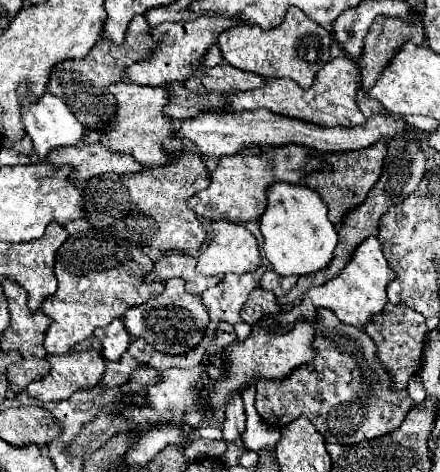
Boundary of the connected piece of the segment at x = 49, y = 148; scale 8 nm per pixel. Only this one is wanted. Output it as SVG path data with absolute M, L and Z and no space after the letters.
M25 86L19 88L19 100L23 106L23 124L25 124L25 132L29 134L29 138L33 140L33 154L37 156L37 160L41 164L47 162L49 152L53 152L55 148L63 148L63 146L81 146L85 144L85 126L75 118L75 114L65 106L65 102L61 102L57 96L53 94L43 94L41 98L37 98L37 102L29 102L27 94L25 94Z

